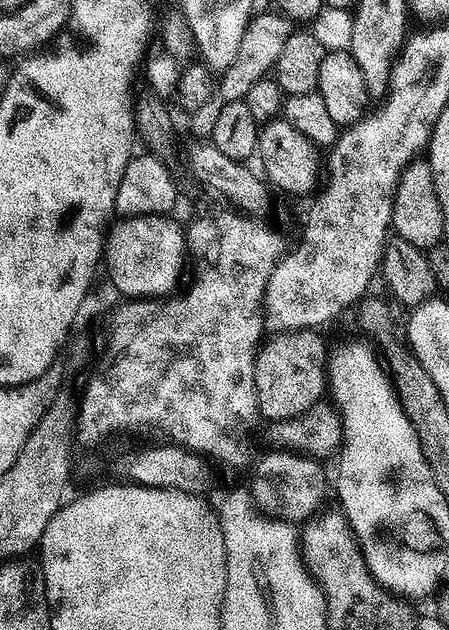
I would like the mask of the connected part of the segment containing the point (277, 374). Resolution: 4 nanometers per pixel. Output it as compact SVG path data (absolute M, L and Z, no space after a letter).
M309 329L307 331L282 331L273 334L272 339L265 338L259 344L256 360L254 361L254 385L256 386L256 406L261 416L265 415L265 420L271 421L273 419L289 419L290 417L298 417L302 413L306 413L306 409L310 409L315 403L321 402L326 395L326 350L324 351L324 343L320 340L321 332L316 329Z

